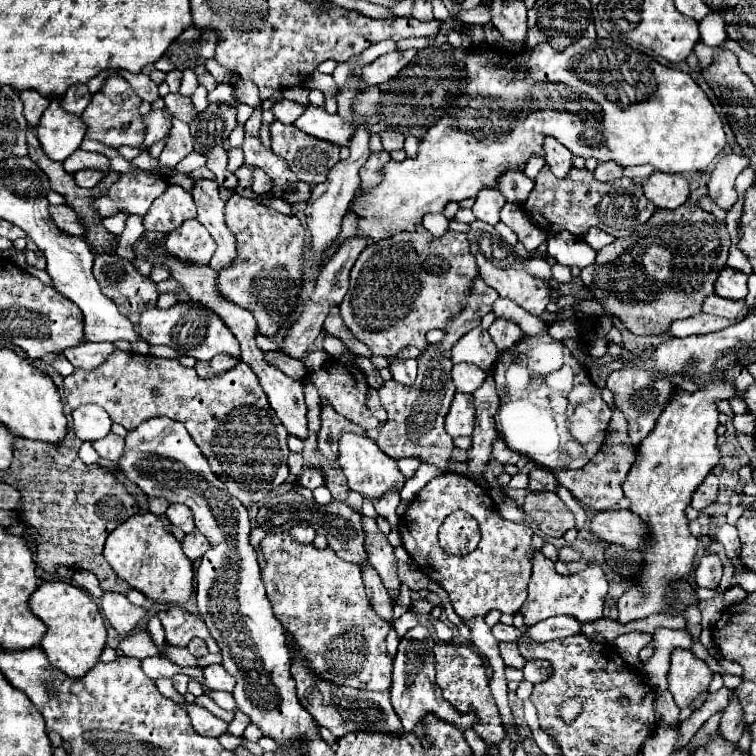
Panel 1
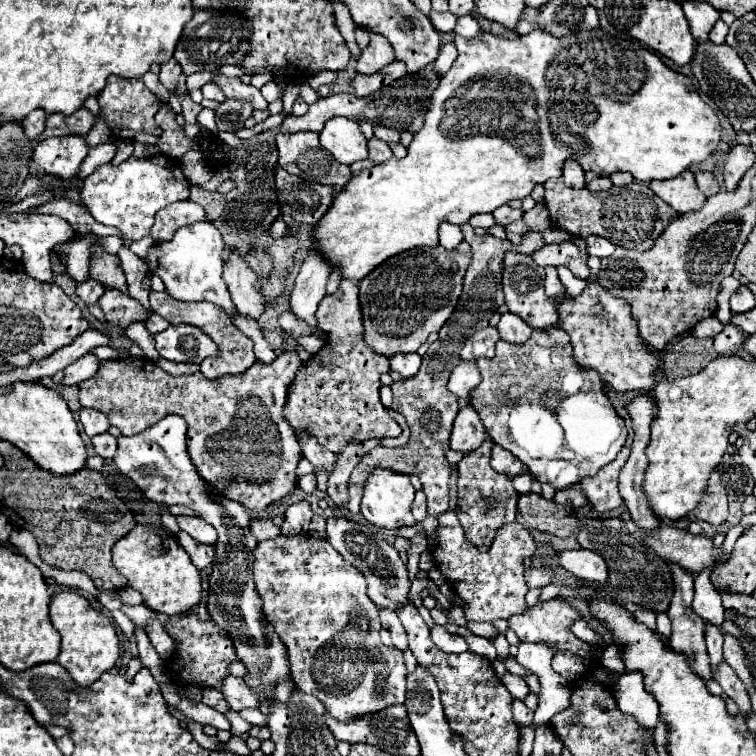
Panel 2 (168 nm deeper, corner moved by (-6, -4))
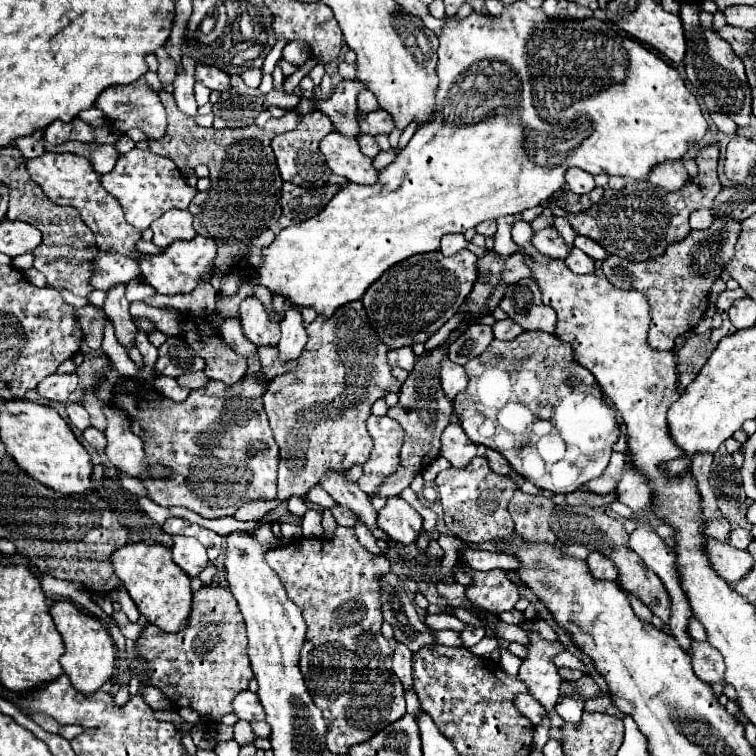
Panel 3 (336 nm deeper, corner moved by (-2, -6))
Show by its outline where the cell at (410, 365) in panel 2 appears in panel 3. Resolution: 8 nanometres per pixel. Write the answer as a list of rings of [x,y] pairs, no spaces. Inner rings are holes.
[[[396,348],[388,352],[388,364],[390,366],[400,366],[404,370],[412,370],[416,364],[416,356],[412,352],[412,348]]]

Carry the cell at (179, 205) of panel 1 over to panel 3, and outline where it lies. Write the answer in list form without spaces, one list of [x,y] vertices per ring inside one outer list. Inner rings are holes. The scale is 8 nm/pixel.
[[[168,210],[150,228],[154,232],[152,242],[162,248],[170,246],[176,240],[192,240],[196,236],[192,228],[192,214],[188,210]]]

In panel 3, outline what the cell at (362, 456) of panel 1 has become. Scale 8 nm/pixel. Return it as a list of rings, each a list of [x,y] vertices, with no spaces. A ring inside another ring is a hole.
[[[400,496],[388,498],[388,504],[378,512],[378,526],[400,544],[416,544],[422,534],[422,516]]]

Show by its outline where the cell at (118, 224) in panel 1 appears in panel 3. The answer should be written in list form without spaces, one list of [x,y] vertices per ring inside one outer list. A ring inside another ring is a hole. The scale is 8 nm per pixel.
[[[98,254],[98,262],[94,262],[94,288],[106,292],[118,284],[128,284],[134,278],[140,278],[136,260],[122,254]]]

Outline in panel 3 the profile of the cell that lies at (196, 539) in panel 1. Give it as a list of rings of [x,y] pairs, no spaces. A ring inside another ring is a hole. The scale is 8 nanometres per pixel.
[[[174,536],[174,548],[172,548],[174,562],[190,576],[198,576],[206,564],[206,548],[196,540],[196,538],[186,538],[186,536]]]

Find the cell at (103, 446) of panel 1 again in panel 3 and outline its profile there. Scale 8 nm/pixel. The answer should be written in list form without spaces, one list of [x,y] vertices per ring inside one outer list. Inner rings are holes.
[[[86,428],[84,432],[82,432],[82,436],[84,436],[84,440],[96,450],[96,452],[104,452],[104,448],[106,448],[106,438],[104,438],[104,434],[100,432],[100,430],[96,430],[96,428]]]

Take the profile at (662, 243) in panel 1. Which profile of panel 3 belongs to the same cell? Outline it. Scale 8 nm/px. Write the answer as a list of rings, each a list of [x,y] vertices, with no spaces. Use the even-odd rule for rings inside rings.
[[[714,220],[710,230],[692,230],[682,242],[668,246],[662,258],[646,262],[628,262],[618,256],[604,260],[602,270],[614,286],[624,290],[640,290],[646,294],[652,306],[652,326],[648,332],[648,342],[656,350],[672,350],[674,340],[696,328],[708,308],[710,286],[720,278],[724,262],[734,256],[734,246],[738,238],[740,222]]]

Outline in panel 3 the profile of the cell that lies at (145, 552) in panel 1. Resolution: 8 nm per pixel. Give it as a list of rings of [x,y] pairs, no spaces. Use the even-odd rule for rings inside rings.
[[[126,544],[112,556],[114,572],[122,580],[130,598],[138,606],[140,614],[164,632],[178,632],[188,624],[192,610],[190,576],[172,562],[172,554],[162,544]]]

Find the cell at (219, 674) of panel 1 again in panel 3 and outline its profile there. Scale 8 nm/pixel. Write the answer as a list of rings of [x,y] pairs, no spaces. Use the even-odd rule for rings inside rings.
[[[244,690],[242,694],[238,694],[234,698],[234,714],[240,718],[240,720],[246,720],[246,722],[254,722],[254,720],[264,720],[266,718],[266,712],[262,708],[262,704],[258,702],[258,696],[250,690]]]

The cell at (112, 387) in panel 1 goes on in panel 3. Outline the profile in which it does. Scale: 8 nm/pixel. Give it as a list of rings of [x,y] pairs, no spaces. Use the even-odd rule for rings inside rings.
[[[258,374],[244,378],[236,386],[210,380],[206,388],[192,390],[188,400],[182,404],[172,402],[158,390],[148,388],[140,380],[126,380],[114,388],[114,408],[126,412],[132,422],[132,432],[142,438],[148,466],[160,464],[172,470],[172,476],[150,476],[142,472],[142,480],[148,498],[158,506],[184,506],[202,518],[234,516],[234,512],[252,500],[276,498],[276,472],[278,472],[278,444],[272,438],[268,418],[262,406],[262,384],[256,380]]]

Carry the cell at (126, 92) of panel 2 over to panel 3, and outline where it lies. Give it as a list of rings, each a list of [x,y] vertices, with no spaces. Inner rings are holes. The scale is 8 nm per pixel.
[[[144,76],[138,78],[132,84],[122,84],[122,86],[108,86],[98,98],[96,98],[96,108],[100,108],[112,126],[118,130],[126,132],[128,128],[140,128],[148,140],[158,140],[164,136],[166,130],[166,110],[162,102],[158,102],[158,94],[146,84]]]

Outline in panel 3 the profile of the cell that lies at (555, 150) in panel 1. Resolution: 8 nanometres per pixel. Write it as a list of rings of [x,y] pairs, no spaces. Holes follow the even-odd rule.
[[[570,168],[566,172],[566,182],[568,182],[568,190],[572,190],[576,194],[588,194],[596,188],[594,176],[584,170],[578,170],[578,168]]]

